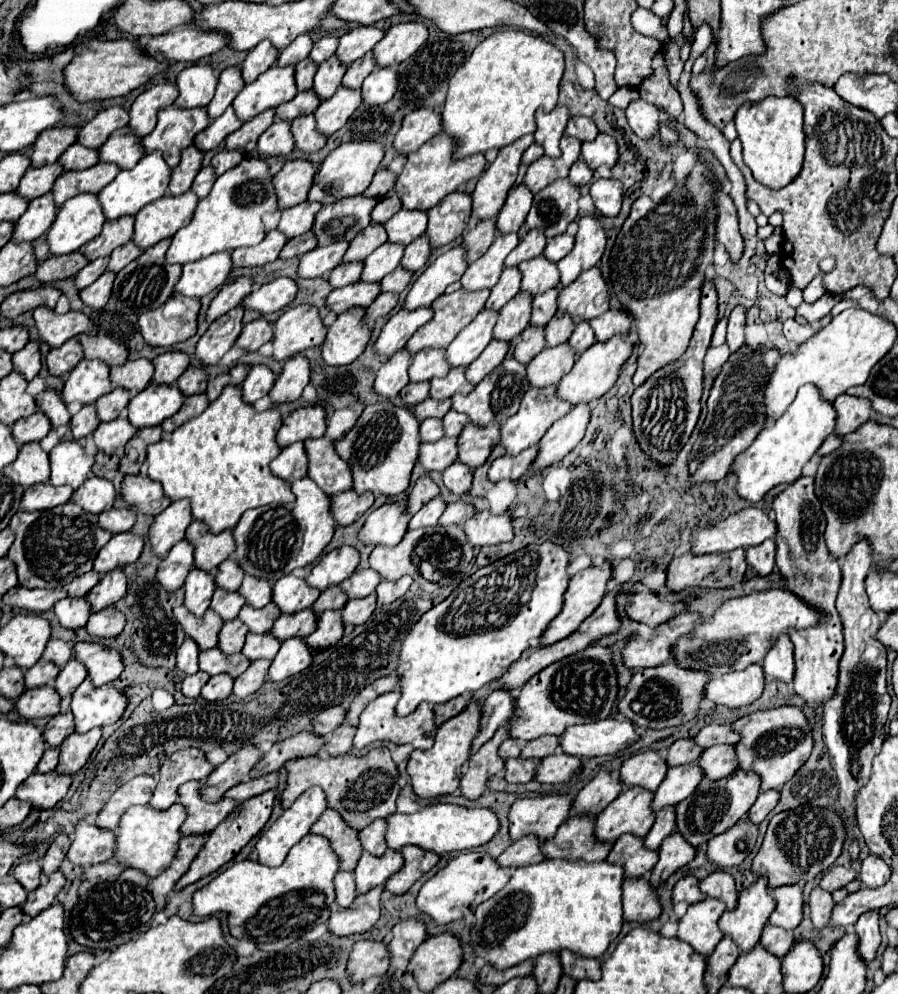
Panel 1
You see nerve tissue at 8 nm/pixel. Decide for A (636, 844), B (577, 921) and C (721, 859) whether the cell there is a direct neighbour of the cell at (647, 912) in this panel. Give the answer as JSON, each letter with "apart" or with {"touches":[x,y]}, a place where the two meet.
{"A":{"touches":[634,877]},"B":{"touches":[622,899]},"C":"apart"}

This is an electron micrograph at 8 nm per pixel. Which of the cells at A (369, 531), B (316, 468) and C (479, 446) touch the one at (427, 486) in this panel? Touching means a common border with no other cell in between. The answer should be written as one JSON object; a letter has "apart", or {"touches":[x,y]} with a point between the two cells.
{"A":{"touches":[407,510]},"B":"apart","C":"apart"}

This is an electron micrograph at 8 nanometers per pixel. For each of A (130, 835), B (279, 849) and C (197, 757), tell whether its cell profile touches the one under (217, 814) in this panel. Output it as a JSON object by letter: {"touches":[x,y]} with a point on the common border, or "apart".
{"A":{"touches":[184,817]},"B":"apart","C":{"touches":[184,783]}}

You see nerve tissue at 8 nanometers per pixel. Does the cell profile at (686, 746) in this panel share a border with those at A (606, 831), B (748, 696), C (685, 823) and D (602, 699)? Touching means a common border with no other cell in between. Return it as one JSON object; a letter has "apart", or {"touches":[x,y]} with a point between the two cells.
{"A":"apart","B":"apart","C":"apart","D":"apart"}

